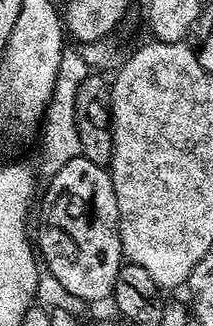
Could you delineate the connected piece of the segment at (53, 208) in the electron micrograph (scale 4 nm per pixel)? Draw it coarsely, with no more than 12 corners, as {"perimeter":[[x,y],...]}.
{"perimeter":[[80,155],[50,177],[37,232],[77,298],[125,263],[110,171]]}

